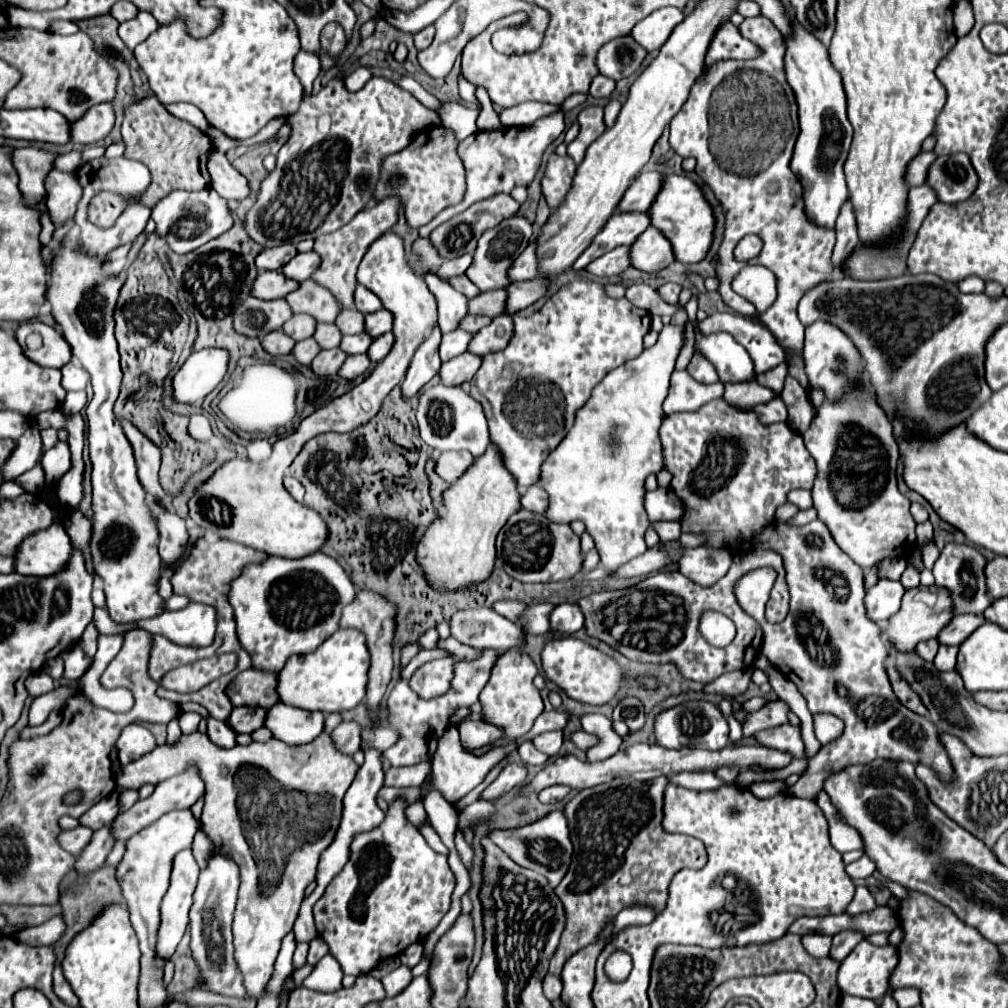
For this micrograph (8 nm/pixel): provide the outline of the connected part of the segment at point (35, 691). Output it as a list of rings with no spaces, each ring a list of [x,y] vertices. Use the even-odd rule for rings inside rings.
[[[37,671],[35,675],[31,675],[27,681],[27,691],[33,695],[33,697],[39,697],[41,693],[49,693],[53,687],[55,687],[55,681],[45,673],[45,671]]]

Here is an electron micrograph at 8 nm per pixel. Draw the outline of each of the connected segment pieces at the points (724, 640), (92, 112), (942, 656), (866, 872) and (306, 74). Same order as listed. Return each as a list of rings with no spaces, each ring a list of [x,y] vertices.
[[[705,611],[699,621],[699,633],[707,639],[711,645],[725,648],[731,643],[736,635],[733,621],[717,611]]]
[[[111,103],[93,105],[79,121],[71,123],[71,141],[91,145],[109,135],[115,125],[115,111]]]
[[[941,645],[939,647],[939,653],[935,657],[935,667],[939,671],[951,671],[955,669],[955,663],[957,663],[957,647],[949,647],[949,645]]]
[[[863,855],[861,859],[857,859],[855,863],[851,863],[851,865],[847,865],[847,873],[849,873],[849,877],[851,879],[867,879],[867,877],[871,877],[873,875],[873,871],[875,871],[877,867],[875,867],[875,863],[867,857],[867,855]]]
[[[301,51],[301,53],[295,57],[295,73],[297,73],[299,81],[301,81],[303,87],[305,87],[305,93],[311,93],[313,81],[315,81],[315,77],[319,75],[319,71],[321,71],[321,69],[319,69],[319,59],[317,59],[315,55]]]

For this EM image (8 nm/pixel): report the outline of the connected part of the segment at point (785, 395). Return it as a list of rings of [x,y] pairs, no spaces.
[[[787,377],[783,393],[781,393],[781,399],[785,401],[785,405],[789,409],[789,423],[791,423],[791,427],[795,431],[803,433],[811,425],[811,421],[815,417],[815,407],[811,405],[807,389],[803,389],[797,383],[797,379]]]

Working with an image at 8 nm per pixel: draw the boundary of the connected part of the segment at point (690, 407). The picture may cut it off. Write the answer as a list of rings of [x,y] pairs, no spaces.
[[[673,371],[669,395],[665,399],[665,415],[697,411],[701,405],[723,397],[723,383],[703,385],[695,381],[688,371]]]

